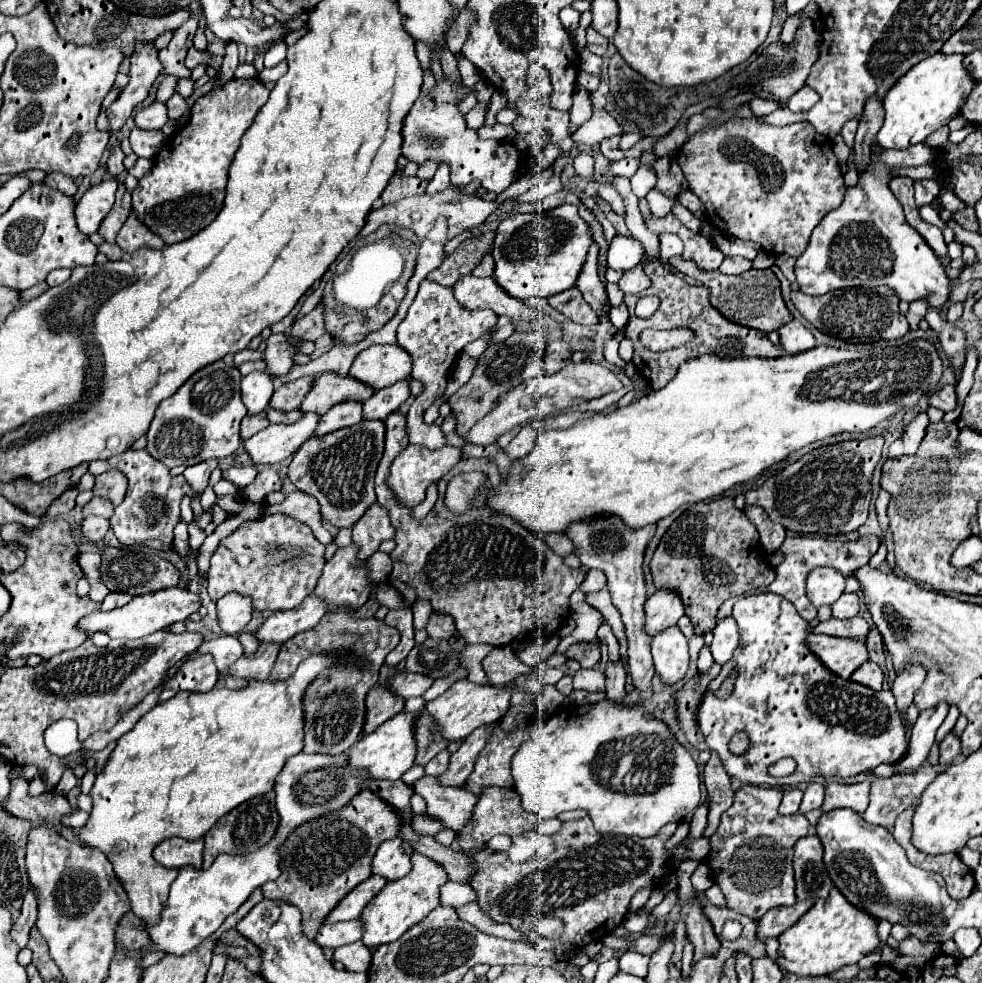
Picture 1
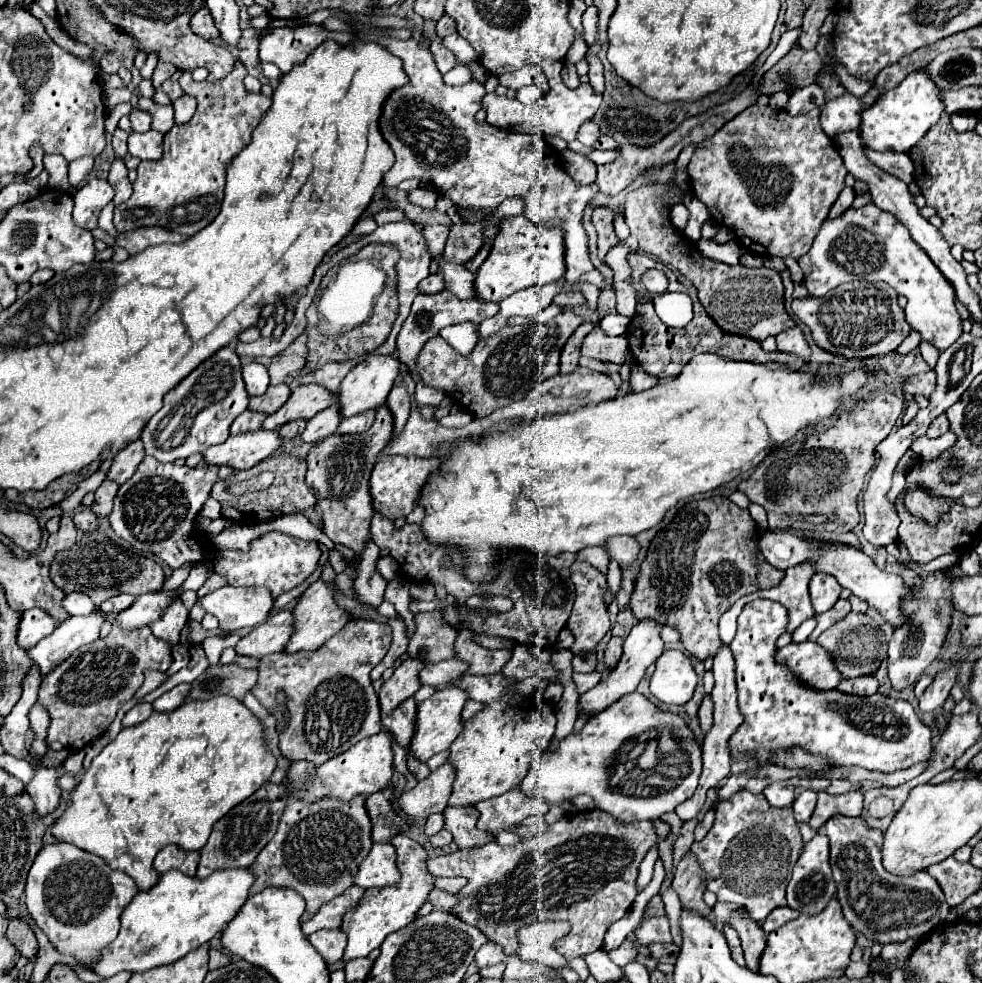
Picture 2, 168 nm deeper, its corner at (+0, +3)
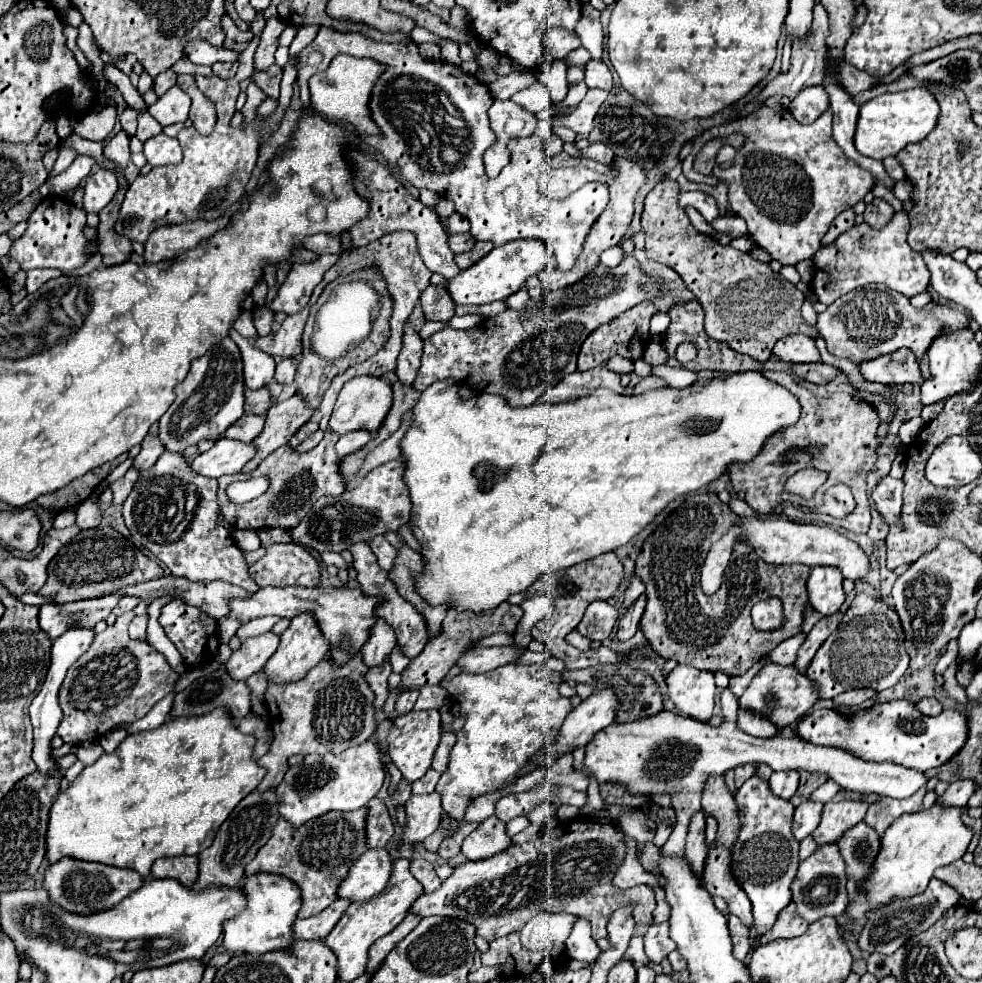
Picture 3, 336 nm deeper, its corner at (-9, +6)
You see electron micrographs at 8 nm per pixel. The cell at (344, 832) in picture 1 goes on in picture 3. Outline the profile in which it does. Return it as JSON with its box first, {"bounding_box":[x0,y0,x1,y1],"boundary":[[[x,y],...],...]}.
{"bounding_box":[246,807,368,919],"boundary":[[[366,807],[350,813],[330,811],[298,829],[280,819],[274,827],[272,837],[258,851],[252,863],[246,865],[246,875],[250,877],[256,873],[278,873],[292,879],[302,891],[302,907],[298,917],[306,919],[318,915],[336,899],[336,889],[346,879],[348,869],[354,865],[354,859],[358,859],[368,849],[364,823]]]}

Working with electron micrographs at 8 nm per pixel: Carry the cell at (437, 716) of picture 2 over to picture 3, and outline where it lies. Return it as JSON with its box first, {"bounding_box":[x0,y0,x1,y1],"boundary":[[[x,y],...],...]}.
{"bounding_box":[386,709,442,783],"boundary":[[[436,709],[420,711],[420,713],[406,713],[392,723],[388,737],[386,737],[388,753],[408,783],[418,781],[430,769],[440,735],[442,735],[442,723],[440,723],[440,713]]]}

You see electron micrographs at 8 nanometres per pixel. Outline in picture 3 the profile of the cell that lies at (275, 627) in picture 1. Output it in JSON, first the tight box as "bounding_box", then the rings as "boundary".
{"bounding_box":[226,633,278,681],"boundary":[[[264,633],[258,637],[250,637],[242,641],[242,647],[232,653],[226,663],[226,671],[234,681],[246,681],[250,675],[258,673],[270,655],[278,647],[278,635]]]}

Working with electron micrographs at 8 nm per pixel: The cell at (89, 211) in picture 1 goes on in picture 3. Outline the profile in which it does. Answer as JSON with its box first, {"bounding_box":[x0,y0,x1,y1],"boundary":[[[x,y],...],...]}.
{"bounding_box":[84,169,118,213],"boundary":[[[100,169],[88,175],[84,185],[84,211],[98,213],[112,201],[116,191],[118,191],[118,181],[114,173]]]}

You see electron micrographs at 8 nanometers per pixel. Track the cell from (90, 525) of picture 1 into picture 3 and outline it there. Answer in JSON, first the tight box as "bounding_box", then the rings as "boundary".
{"bounding_box":[76,497,102,529],"boundary":[[[90,497],[88,501],[84,501],[78,509],[76,509],[76,525],[80,529],[92,529],[92,527],[98,527],[100,525],[100,519],[102,519],[102,509],[98,505],[98,497]]]}

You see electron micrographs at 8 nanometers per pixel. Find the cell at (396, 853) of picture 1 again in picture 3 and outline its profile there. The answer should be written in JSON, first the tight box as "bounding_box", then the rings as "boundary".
{"bounding_box":[338,849,392,901],"boundary":[[[368,849],[350,867],[350,875],[338,887],[338,899],[368,901],[378,895],[392,873],[392,859],[384,849]]]}

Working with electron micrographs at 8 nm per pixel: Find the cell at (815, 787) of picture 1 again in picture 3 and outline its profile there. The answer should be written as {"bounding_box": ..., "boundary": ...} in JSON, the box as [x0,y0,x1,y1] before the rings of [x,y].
{"bounding_box":[792,801,822,841],"boundary":[[[802,801],[796,811],[794,811],[794,821],[792,821],[792,833],[794,839],[802,841],[804,837],[812,835],[812,831],[820,823],[820,813],[822,813],[822,803],[812,803],[812,801]]]}

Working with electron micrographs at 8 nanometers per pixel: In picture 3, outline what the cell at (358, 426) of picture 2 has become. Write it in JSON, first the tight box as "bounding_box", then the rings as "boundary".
{"bounding_box":[336,431,372,459],"boundary":[[[352,431],[352,433],[346,433],[336,443],[336,455],[340,459],[344,459],[344,455],[350,455],[350,453],[362,449],[370,439],[372,437],[370,437],[368,431]]]}

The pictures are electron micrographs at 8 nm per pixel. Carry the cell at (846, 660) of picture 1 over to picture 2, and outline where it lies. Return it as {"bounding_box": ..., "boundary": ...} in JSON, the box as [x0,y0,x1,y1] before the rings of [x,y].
{"bounding_box":[777,642,841,690],"boundary":[[[791,642],[777,650],[777,662],[787,664],[803,682],[807,682],[813,688],[829,690],[841,682],[841,676],[837,674],[829,652],[817,642]]]}

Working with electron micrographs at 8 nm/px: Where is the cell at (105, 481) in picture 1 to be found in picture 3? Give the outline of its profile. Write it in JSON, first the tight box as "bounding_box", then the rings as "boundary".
{"bounding_box":[134,423,166,471],"boundary":[[[154,423],[154,425],[150,427],[148,435],[146,435],[144,441],[142,441],[142,451],[140,451],[140,453],[136,455],[136,459],[134,459],[134,467],[140,469],[140,471],[150,469],[164,451],[166,451],[166,449],[162,447],[162,441],[158,439],[158,423]]]}

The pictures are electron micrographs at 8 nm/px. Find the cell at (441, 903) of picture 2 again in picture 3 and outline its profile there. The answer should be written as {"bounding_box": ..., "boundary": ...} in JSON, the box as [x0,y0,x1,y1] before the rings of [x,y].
{"bounding_box":[410,859,442,893],"boundary":[[[412,859],[412,863],[410,863],[410,873],[412,873],[414,877],[418,877],[418,881],[422,883],[422,887],[424,887],[426,893],[432,893],[432,891],[438,889],[438,885],[442,883],[442,881],[438,879],[436,871],[434,871],[434,865],[432,865],[430,861],[426,861],[426,859]]]}

